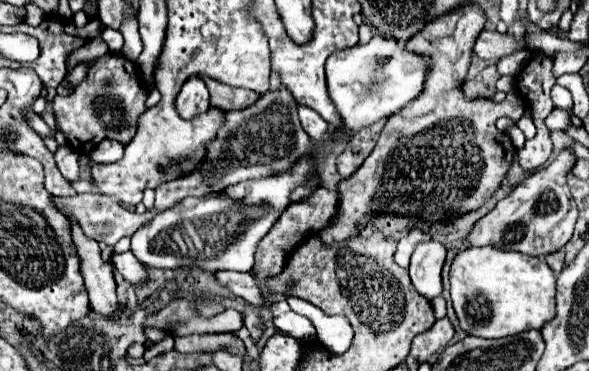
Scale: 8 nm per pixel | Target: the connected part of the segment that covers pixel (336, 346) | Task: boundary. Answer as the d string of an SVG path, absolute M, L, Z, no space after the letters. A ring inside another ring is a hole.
M290 296L286 300L298 314L304 314L306 318L312 320L312 324L316 326L316 332L318 332L318 342L326 350L330 350L332 354L344 354L350 348L354 330L346 316L326 316L322 310L318 310L310 302L296 298L296 296Z

